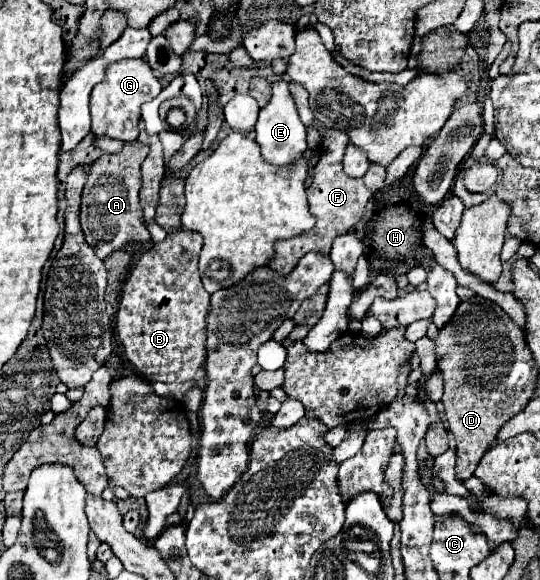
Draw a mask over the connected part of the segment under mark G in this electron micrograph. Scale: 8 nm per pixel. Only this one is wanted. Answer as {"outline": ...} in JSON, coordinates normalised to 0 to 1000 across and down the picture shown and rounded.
{"outline":[[[226,103],[226,107],[200,110],[193,138],[174,148],[167,166],[170,231],[178,238],[200,234],[226,245],[248,245],[256,238],[259,183],[281,172],[296,155],[300,155],[296,138],[267,103]]]}

